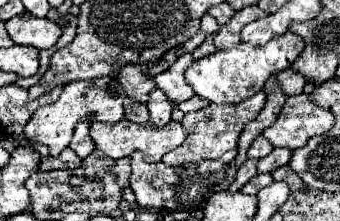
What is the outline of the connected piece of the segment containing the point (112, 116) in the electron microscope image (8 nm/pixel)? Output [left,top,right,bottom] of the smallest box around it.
[24,77,126,157]

